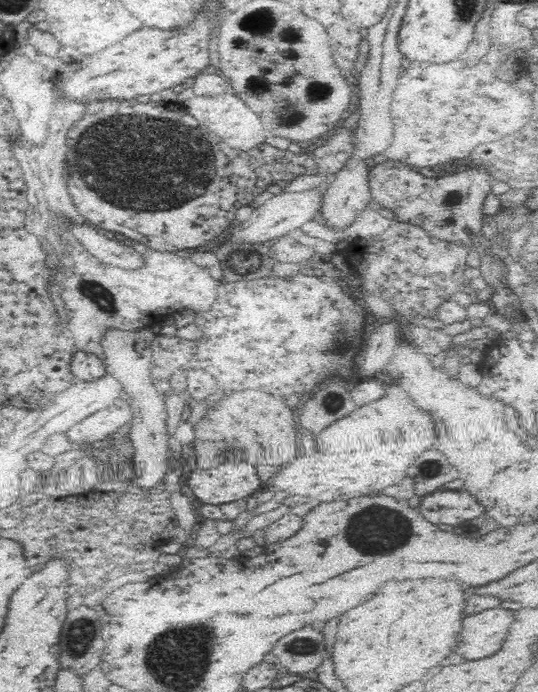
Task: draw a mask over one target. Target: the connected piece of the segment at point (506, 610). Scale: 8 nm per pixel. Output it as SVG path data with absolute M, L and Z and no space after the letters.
M512 605L465 616L458 652L468 660L492 656L503 645L514 620L515 607Z

